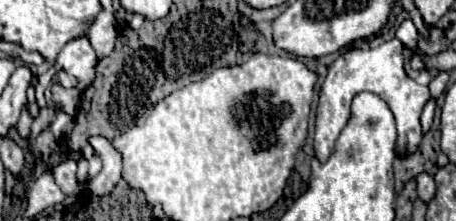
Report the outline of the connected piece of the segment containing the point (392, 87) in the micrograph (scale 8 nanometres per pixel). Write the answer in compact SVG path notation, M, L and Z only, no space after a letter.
M389 39L383 45L375 49L351 49L343 55L339 55L327 71L327 77L319 91L319 103L317 103L317 117L315 117L315 157L319 161L327 161L333 155L333 145L341 133L341 129L347 125L351 117L351 101L361 91L371 91L379 95L391 109L395 123L397 123L397 145L395 153L399 157L407 157L409 153L417 151L417 145L421 141L421 113L425 103L429 101L429 87L423 87L415 83L411 77L407 77L403 69L405 57L403 57L403 43L397 39Z

